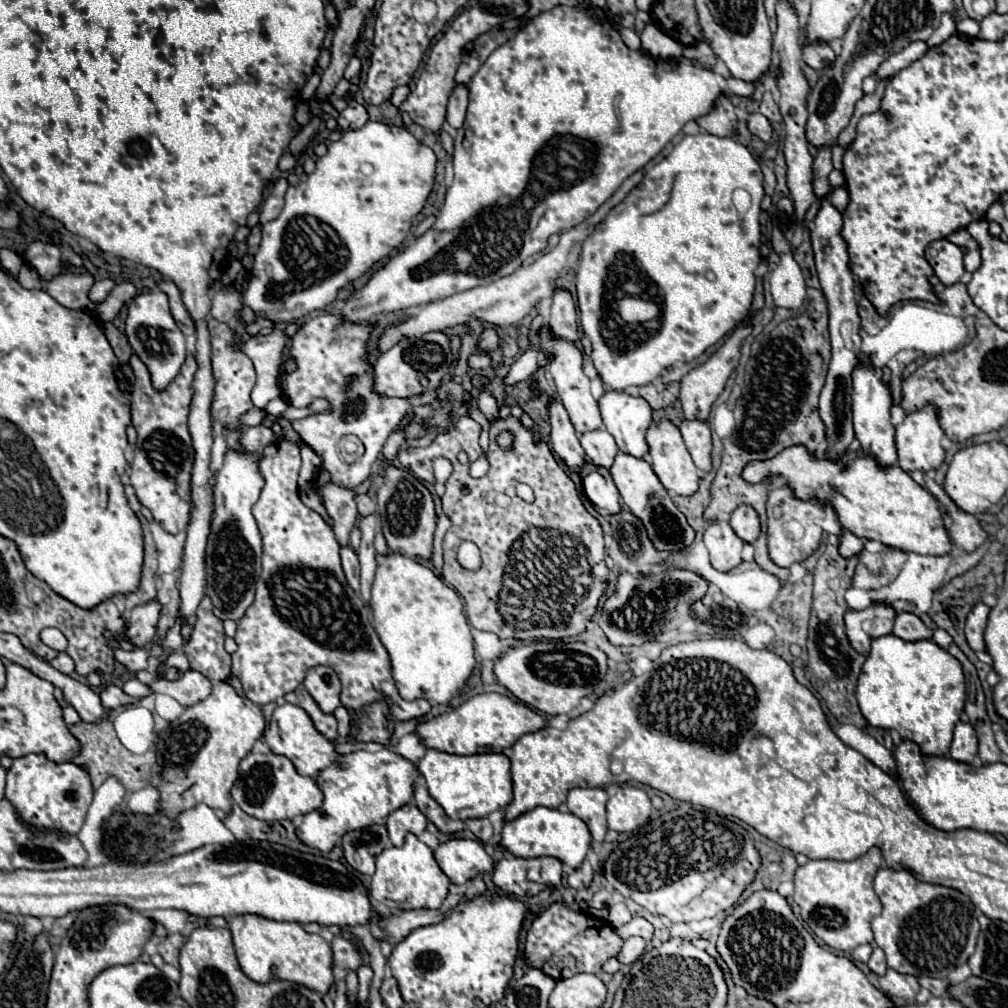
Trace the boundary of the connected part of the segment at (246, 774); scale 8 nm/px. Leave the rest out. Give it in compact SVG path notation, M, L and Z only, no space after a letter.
M247 754L241 762L239 768L239 780L233 786L233 802L241 806L243 812L247 812L253 818L259 820L293 820L295 816L303 816L313 812L313 808L321 806L321 790L317 788L317 784L313 784L313 778L301 776L297 774L297 770L293 768L293 762L285 756L277 756L277 754Z

